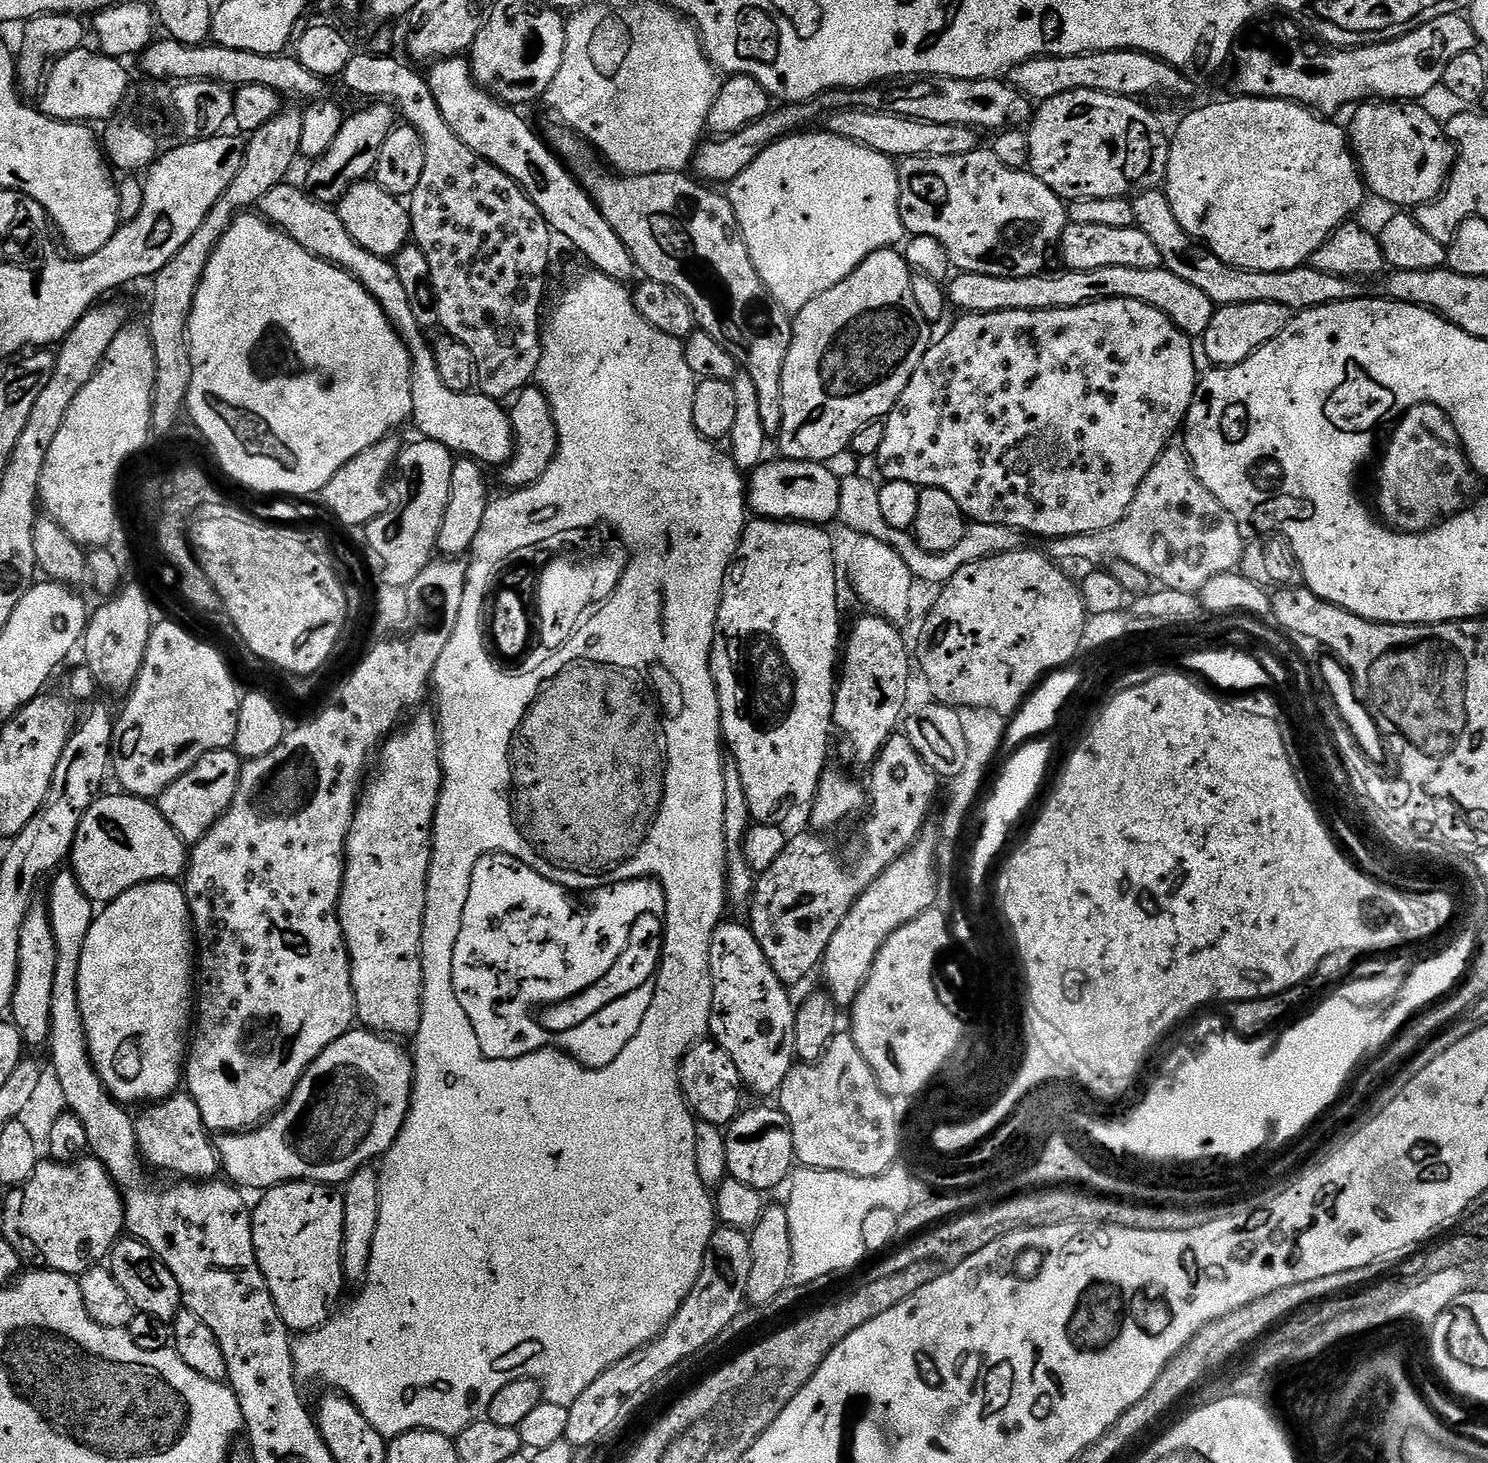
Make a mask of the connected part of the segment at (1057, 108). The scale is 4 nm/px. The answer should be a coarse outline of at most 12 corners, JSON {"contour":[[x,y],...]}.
{"contour":[[1139,99],[1043,101],[1028,168],[1065,202],[1160,188],[1169,133]]}

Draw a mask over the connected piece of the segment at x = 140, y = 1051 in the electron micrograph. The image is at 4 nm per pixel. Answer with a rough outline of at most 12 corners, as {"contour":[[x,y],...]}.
{"contour":[[179,883],[95,913],[78,992],[125,1106],[181,1087],[194,929]]}

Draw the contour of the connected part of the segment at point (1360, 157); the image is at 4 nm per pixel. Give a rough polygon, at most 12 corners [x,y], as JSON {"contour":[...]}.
{"contour":[[1364,102],[1346,128],[1367,191],[1438,199],[1456,163],[1416,102]]}

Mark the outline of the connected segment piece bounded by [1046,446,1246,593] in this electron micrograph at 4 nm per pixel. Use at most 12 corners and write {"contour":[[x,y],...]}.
{"contour":[[1169,446],[1122,522],[1049,539],[1199,593],[1239,569],[1240,525]]}

